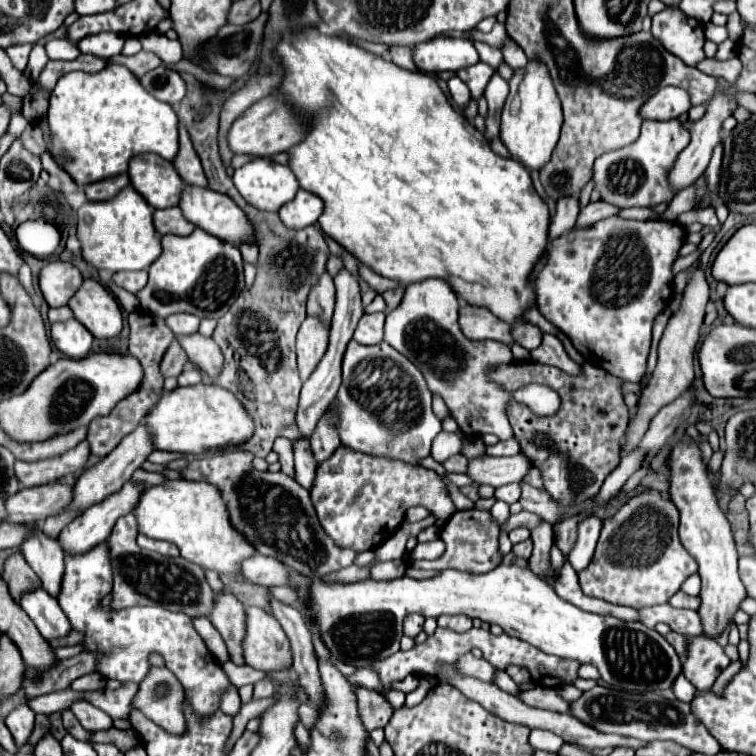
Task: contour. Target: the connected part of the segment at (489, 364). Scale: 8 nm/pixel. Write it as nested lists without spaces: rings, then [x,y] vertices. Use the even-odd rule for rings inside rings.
[[[426,279],[406,287],[402,303],[386,315],[384,341],[408,357],[424,375],[428,389],[442,397],[448,405],[458,429],[469,439],[472,435],[494,433],[498,439],[510,439],[512,427],[506,417],[506,407],[518,395],[518,403],[532,407],[538,415],[554,415],[560,407],[560,397],[546,385],[524,385],[518,390],[506,391],[488,379],[488,371],[512,361],[512,351],[506,343],[484,339],[470,341],[456,321],[458,297],[442,279]]]

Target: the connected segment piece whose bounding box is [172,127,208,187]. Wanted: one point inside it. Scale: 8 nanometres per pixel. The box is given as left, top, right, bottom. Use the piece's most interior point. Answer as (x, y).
(187, 164)

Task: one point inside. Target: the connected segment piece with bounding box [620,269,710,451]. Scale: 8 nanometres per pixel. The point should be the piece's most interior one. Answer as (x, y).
(674, 373)

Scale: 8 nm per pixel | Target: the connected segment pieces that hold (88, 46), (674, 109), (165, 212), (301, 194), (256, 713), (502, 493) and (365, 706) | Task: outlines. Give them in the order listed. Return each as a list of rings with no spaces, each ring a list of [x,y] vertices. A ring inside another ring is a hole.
[[[112,31],[88,35],[86,39],[80,39],[78,49],[82,53],[90,53],[102,59],[110,59],[112,55],[120,55],[124,47],[124,35],[114,35]]]
[[[664,87],[656,95],[652,95],[640,109],[642,119],[668,121],[676,119],[692,107],[690,95],[680,87]]]
[[[180,207],[170,209],[158,209],[154,211],[154,227],[160,235],[172,233],[172,235],[190,235],[194,231],[194,225],[184,219]]]
[[[300,189],[292,201],[282,205],[280,219],[292,229],[300,229],[300,227],[314,225],[322,215],[322,209],[324,209],[324,203],[314,193]]]
[[[252,699],[250,703],[242,705],[240,713],[234,717],[234,729],[232,729],[232,735],[228,739],[228,749],[232,749],[232,745],[240,739],[240,735],[246,729],[246,723],[254,717],[260,717],[260,713],[268,709],[268,703],[270,703],[270,699]]]
[[[514,483],[514,485],[502,485],[496,489],[496,499],[504,501],[504,503],[516,503],[520,499],[520,483]]]
[[[360,689],[356,695],[358,695],[358,711],[360,711],[360,719],[362,719],[364,727],[368,731],[386,727],[386,723],[390,721],[392,713],[394,713],[394,709],[386,701],[386,697],[382,693],[366,691],[366,689]]]

